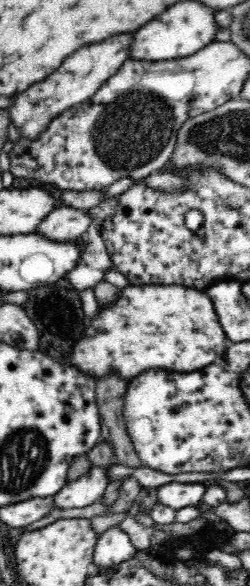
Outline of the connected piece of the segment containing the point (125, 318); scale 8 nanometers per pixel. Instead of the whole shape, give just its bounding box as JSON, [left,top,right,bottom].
[70,285,228,381]

